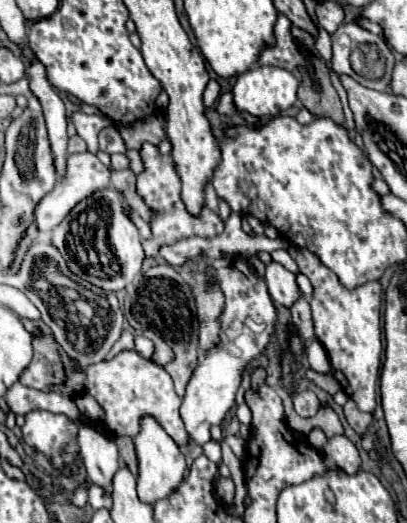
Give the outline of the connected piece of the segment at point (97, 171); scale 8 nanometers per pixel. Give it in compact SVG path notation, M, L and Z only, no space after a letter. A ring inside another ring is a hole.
M85 151L85 153L77 153L77 155L69 155L67 161L67 179L63 183L59 183L51 193L47 193L35 207L33 211L33 219L39 231L51 231L55 229L65 217L67 213L75 207L75 203L79 203L79 199L85 199L87 195L91 195L91 191L99 191L99 187L107 187L109 185L109 169L97 159L97 155Z

